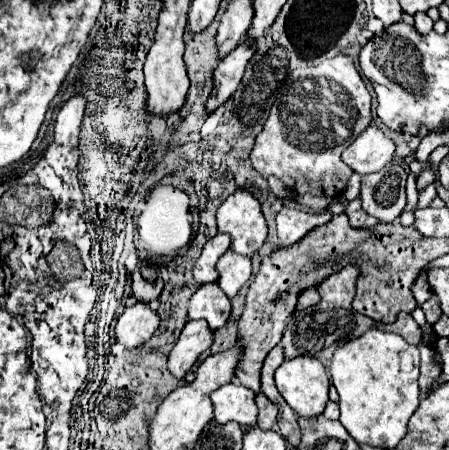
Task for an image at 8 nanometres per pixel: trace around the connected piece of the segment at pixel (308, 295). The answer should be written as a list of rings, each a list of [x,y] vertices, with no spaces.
[[[308,288],[298,296],[298,304],[304,307],[310,307],[320,302],[321,296],[317,288]]]

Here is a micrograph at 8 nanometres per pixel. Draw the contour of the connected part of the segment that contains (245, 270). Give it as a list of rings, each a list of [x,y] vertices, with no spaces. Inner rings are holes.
[[[232,250],[224,252],[224,256],[218,260],[216,270],[220,274],[218,286],[228,298],[234,298],[236,292],[248,282],[252,274],[252,262],[248,256],[240,256]]]

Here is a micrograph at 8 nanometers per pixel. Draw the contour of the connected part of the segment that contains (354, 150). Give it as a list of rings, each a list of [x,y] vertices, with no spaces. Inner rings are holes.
[[[370,124],[344,152],[342,160],[360,176],[378,172],[394,156],[394,142],[382,134],[382,130]]]

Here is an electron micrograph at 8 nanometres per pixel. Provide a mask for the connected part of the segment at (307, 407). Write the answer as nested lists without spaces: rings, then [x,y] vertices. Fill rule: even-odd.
[[[300,356],[280,364],[276,370],[276,388],[298,416],[310,418],[324,412],[330,378],[320,360]]]

